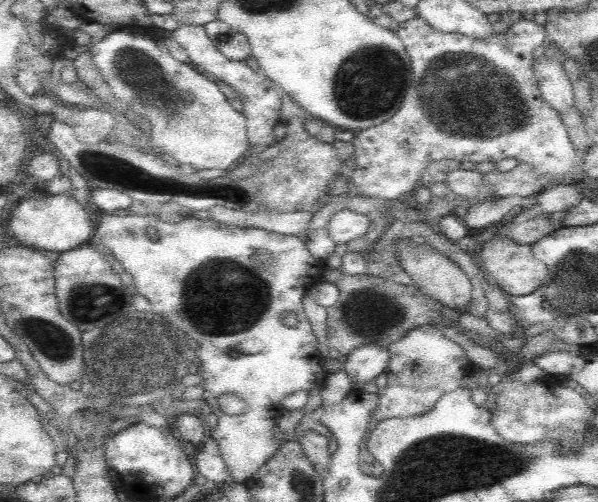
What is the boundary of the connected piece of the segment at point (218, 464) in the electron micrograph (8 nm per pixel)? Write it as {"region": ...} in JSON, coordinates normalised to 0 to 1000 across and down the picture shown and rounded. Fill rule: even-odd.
{"region":[[[353,869],[343,873],[328,908],[328,936],[365,968],[385,958],[385,942],[368,906],[365,882]]]}

